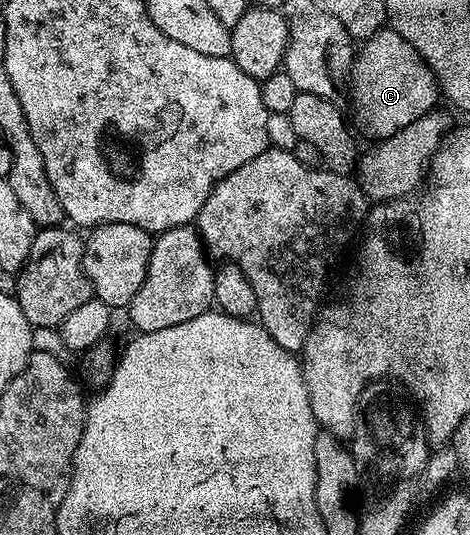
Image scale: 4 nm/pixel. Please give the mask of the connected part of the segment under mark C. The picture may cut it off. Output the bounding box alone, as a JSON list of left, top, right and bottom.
[349,27,441,139]

